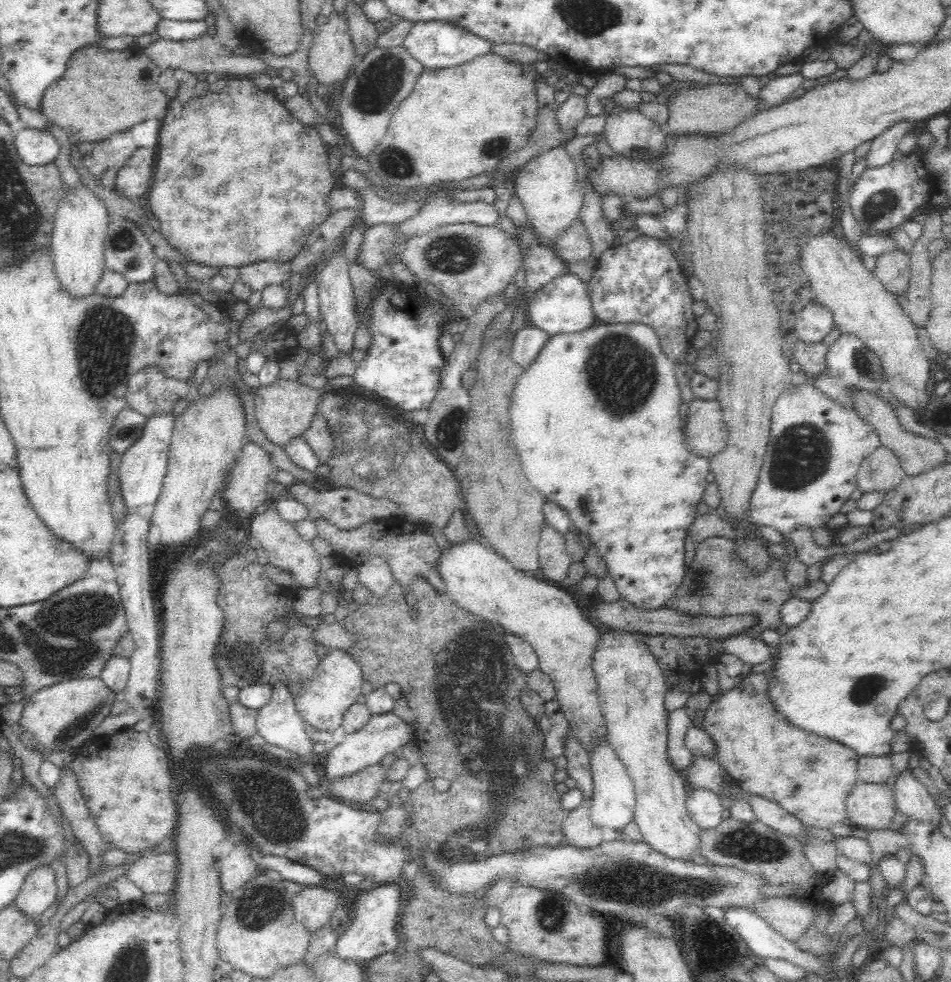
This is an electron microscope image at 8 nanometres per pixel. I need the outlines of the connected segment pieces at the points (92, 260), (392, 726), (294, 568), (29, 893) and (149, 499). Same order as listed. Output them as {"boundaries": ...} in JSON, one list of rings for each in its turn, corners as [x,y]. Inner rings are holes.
{"boundaries":[[[[83,185],[69,190],[69,194],[60,202],[53,227],[51,239],[52,263],[54,263],[54,275],[60,286],[72,298],[86,298],[96,293],[96,284],[100,282],[107,270],[104,244],[109,230],[110,217],[104,202],[100,201]]],[[[392,712],[372,715],[366,726],[360,727],[356,732],[348,733],[346,740],[329,752],[325,767],[326,776],[330,779],[340,778],[358,772],[364,767],[379,764],[384,756],[393,754],[398,748],[412,742],[414,736],[414,726],[408,726]]],[[[268,503],[251,518],[248,537],[254,538],[262,546],[269,564],[275,568],[282,568],[286,573],[292,574],[302,587],[316,586],[316,578],[321,572],[320,556],[315,552],[311,542],[306,542],[295,529],[293,523],[286,522],[276,509],[274,503]]],[[[51,865],[32,870],[32,874],[24,882],[13,904],[28,920],[36,920],[54,904],[56,896],[54,880],[56,878]]],[[[156,414],[148,417],[144,432],[140,440],[131,446],[121,456],[121,463],[117,468],[124,504],[128,513],[141,513],[148,518],[154,510],[155,501],[160,494],[164,476],[166,474],[171,434],[173,433],[175,418],[170,414]]]]}

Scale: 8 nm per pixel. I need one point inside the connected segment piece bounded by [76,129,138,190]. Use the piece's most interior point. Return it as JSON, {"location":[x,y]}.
{"location":[103,159]}

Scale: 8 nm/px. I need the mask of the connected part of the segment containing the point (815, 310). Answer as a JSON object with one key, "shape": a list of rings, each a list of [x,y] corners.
{"shape":[[[817,303],[802,308],[795,322],[794,331],[804,345],[822,343],[834,325],[832,313]]]}

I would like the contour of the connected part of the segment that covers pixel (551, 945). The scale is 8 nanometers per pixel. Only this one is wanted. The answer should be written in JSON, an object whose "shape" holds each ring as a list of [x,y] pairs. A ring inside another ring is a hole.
{"shape":[[[516,885],[510,889],[509,895],[499,908],[499,924],[508,929],[509,946],[516,953],[528,958],[538,958],[548,963],[564,963],[570,965],[598,966],[606,960],[607,949],[604,945],[606,931],[602,922],[594,922],[594,916],[584,916],[577,904],[566,900],[561,894],[538,890],[531,886]]]}

